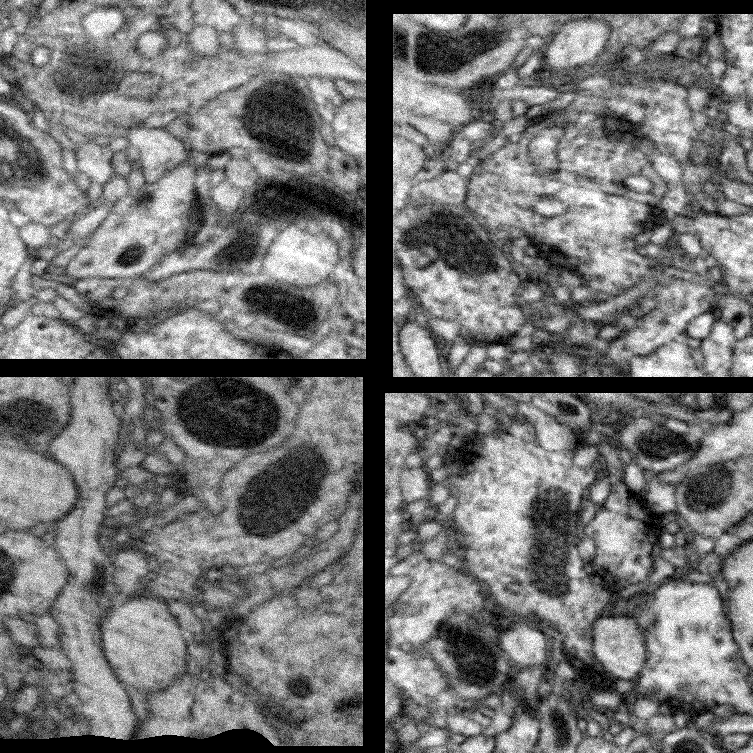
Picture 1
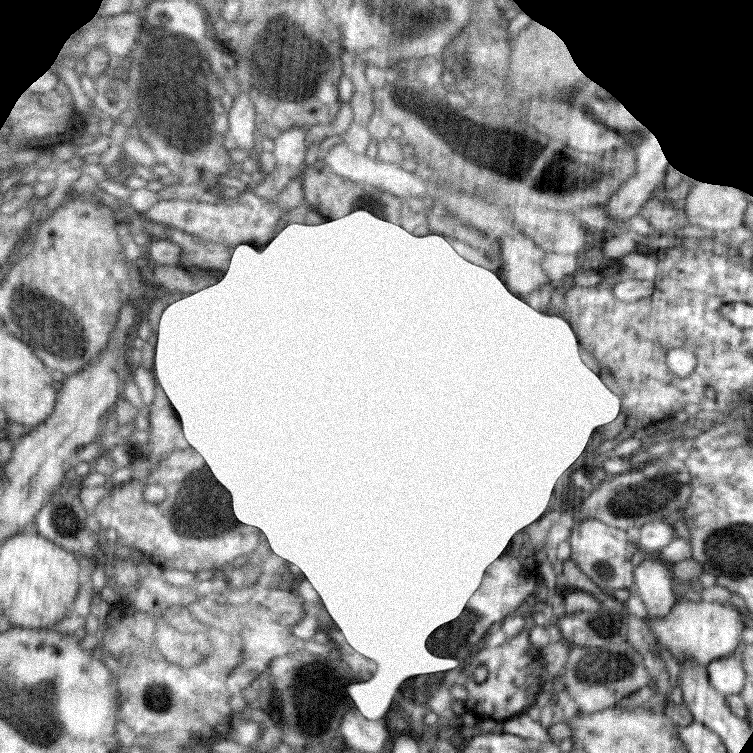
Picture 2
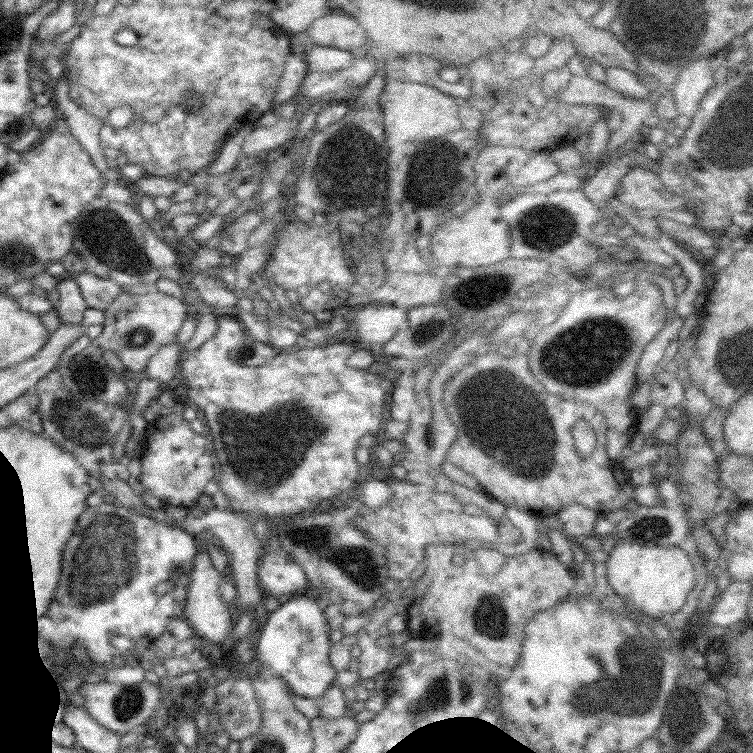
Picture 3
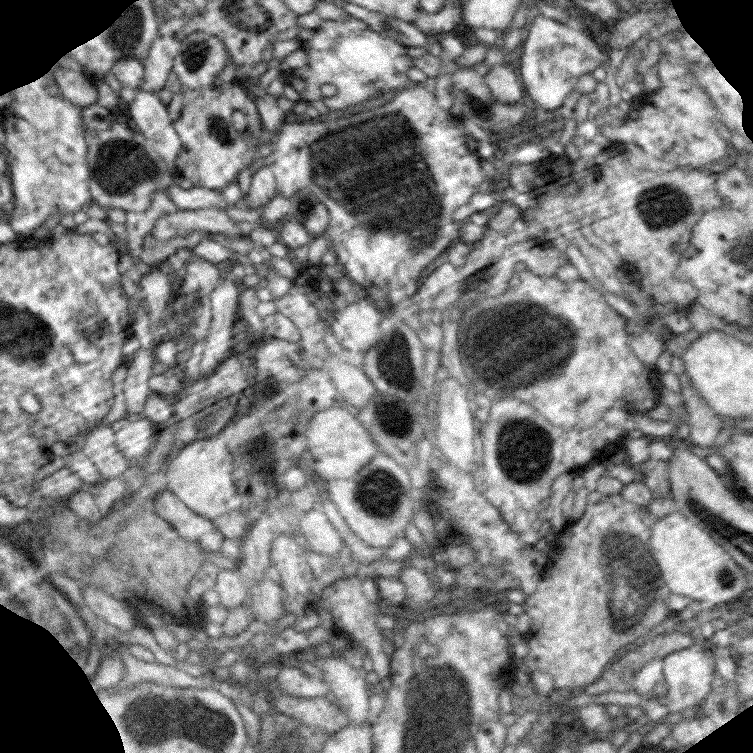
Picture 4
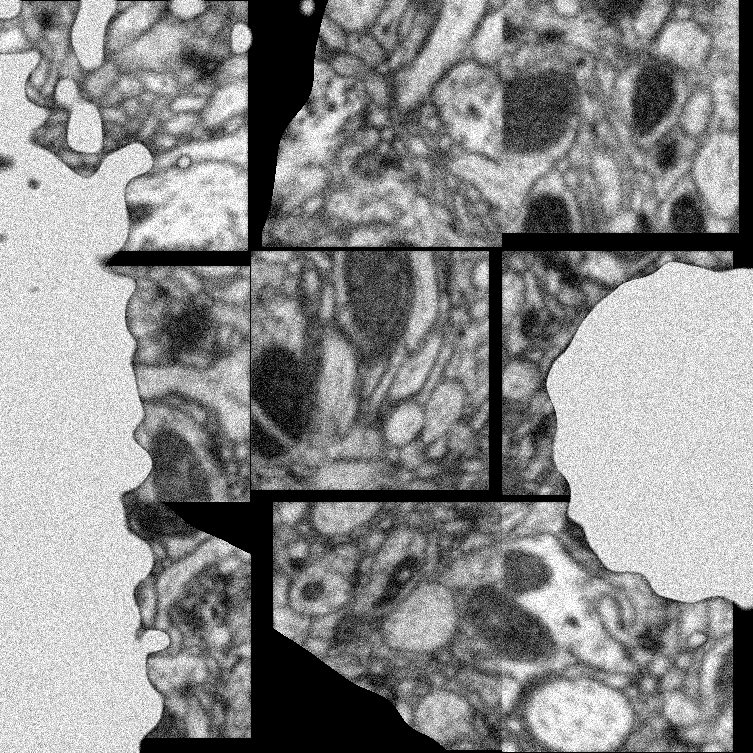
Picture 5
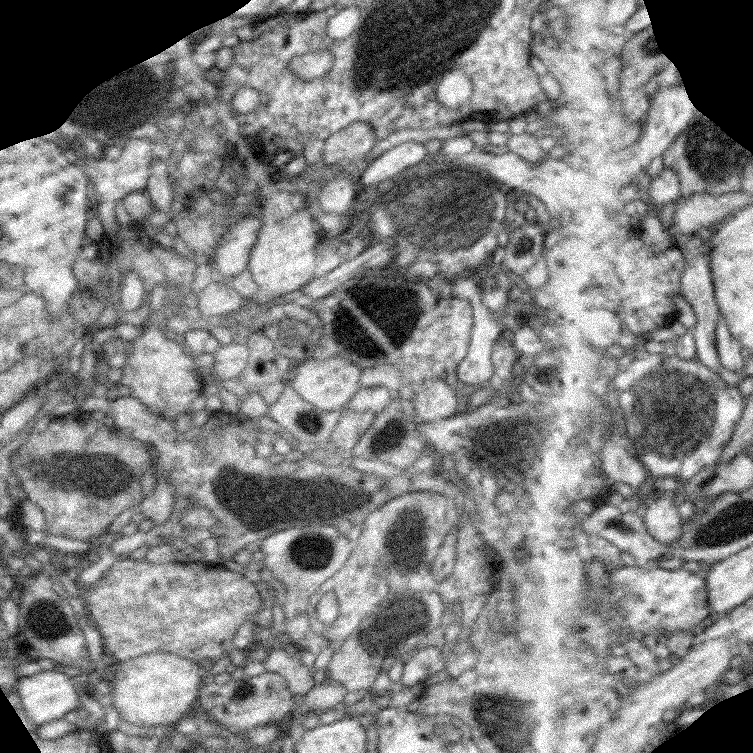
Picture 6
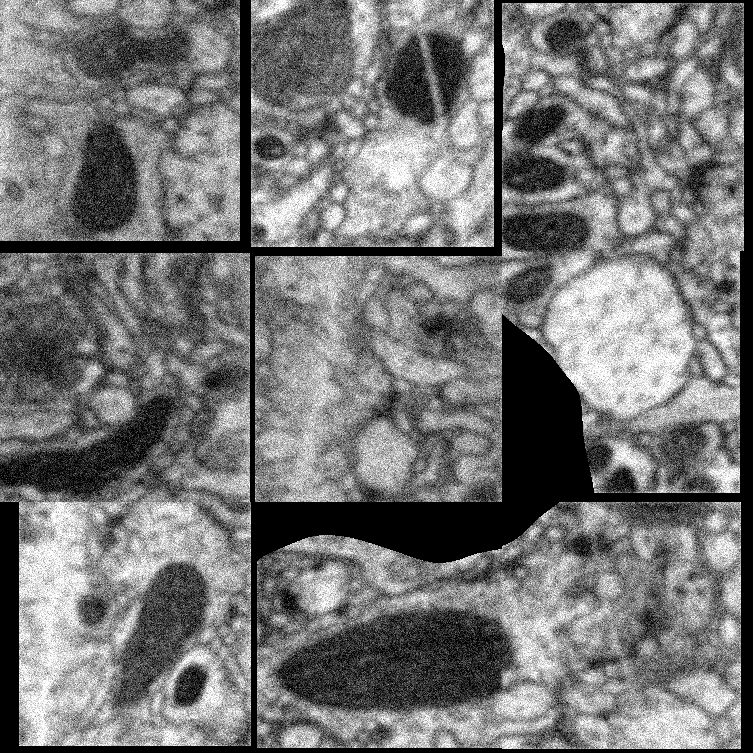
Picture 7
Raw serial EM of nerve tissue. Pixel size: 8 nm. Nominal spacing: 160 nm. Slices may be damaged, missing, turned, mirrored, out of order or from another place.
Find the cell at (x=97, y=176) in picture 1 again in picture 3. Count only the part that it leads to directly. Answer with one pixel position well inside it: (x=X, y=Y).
(x=697, y=80)

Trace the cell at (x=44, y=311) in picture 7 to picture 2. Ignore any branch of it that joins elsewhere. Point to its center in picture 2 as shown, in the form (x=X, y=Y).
(x=514, y=684)

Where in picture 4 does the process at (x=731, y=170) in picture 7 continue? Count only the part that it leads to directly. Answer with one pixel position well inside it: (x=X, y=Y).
(x=211, y=147)

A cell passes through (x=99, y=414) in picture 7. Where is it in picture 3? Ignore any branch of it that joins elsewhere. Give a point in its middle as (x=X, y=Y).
(x=278, y=572)

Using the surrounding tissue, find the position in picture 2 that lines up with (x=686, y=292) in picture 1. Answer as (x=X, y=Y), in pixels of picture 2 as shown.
(x=655, y=491)

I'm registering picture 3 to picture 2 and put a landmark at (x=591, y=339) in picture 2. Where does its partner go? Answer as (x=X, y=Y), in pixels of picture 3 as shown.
(x=254, y=115)

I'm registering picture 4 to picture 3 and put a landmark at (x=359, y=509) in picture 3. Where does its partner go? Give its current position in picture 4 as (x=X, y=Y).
(x=508, y=170)

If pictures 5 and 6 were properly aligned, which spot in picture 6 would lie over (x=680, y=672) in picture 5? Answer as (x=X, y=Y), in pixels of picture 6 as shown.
(x=398, y=674)

